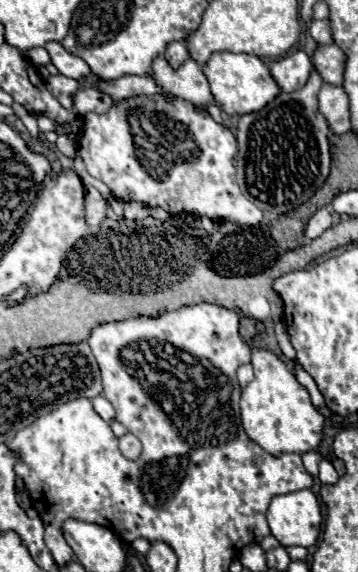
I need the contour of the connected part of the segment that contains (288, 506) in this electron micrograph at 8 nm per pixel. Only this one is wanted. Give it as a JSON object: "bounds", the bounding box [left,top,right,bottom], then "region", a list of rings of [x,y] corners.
{"bounds":[268,489,322,547],"region":[[[310,489],[276,495],[268,507],[272,535],[284,545],[312,547],[322,527],[322,509]]]}

